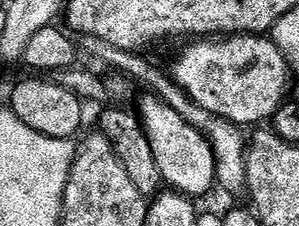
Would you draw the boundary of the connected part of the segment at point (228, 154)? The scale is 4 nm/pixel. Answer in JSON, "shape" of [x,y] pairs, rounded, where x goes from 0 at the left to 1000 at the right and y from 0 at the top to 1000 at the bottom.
{"shape":[[[311,159],[278,164],[274,230],[294,248],[311,248],[321,265],[338,265],[361,301],[378,301],[388,319],[405,319],[415,336],[431,336],[455,367],[472,372],[505,420],[528,429],[542,451],[555,451],[555,469],[569,469],[569,487],[595,487],[595,504],[609,504],[609,522],[622,522],[622,540],[635,540],[635,558],[649,558],[666,584],[682,593],[686,615],[709,650],[709,681],[722,704],[722,814],[749,827],[763,850],[813,854],[829,823],[823,788],[823,717],[829,712],[829,642],[833,624],[816,619],[819,571],[799,549],[776,549],[766,531],[729,522],[716,504],[702,504],[689,487],[676,487],[676,469],[662,469],[642,438],[575,358],[572,332],[559,314],[542,319],[522,288],[505,283],[492,265],[492,243],[465,230],[425,230],[421,221],[395,221],[395,204],[368,204],[368,186],[341,186],[341,168],[314,168]]]}

